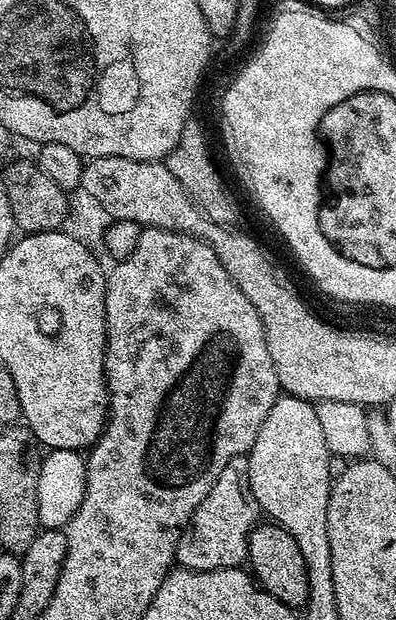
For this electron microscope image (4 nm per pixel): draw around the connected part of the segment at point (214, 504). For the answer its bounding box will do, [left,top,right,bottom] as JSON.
[176,455,262,571]

